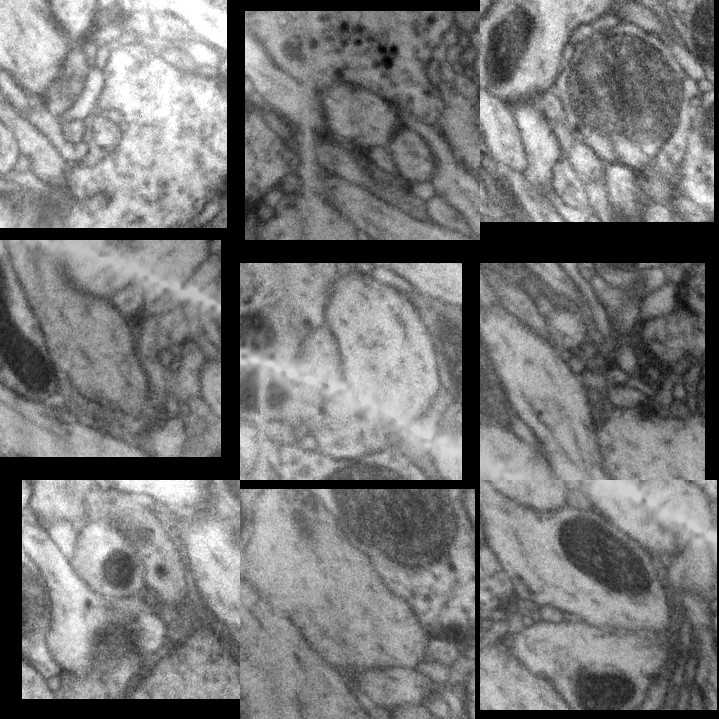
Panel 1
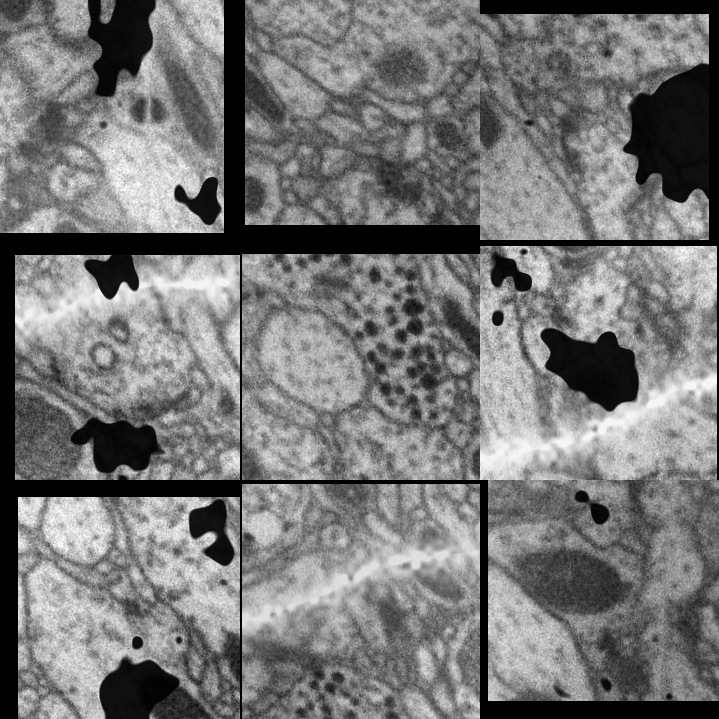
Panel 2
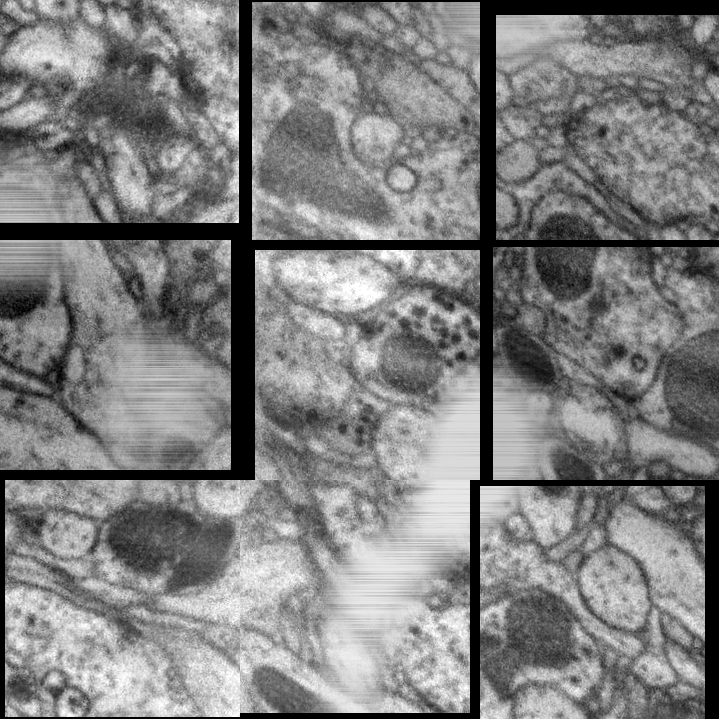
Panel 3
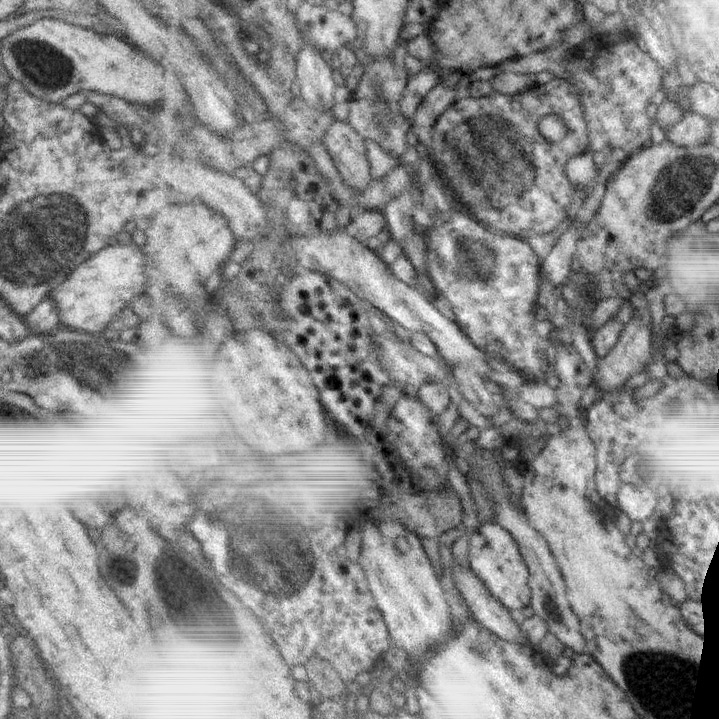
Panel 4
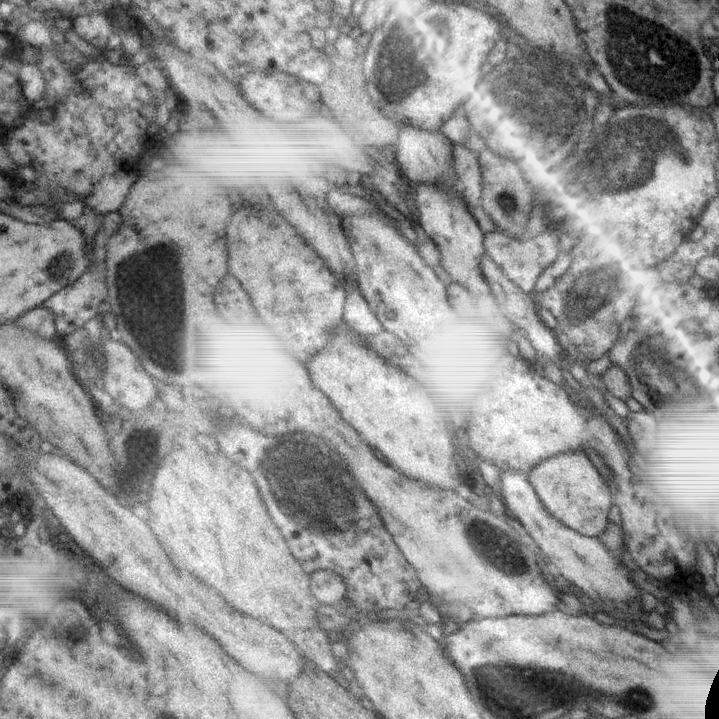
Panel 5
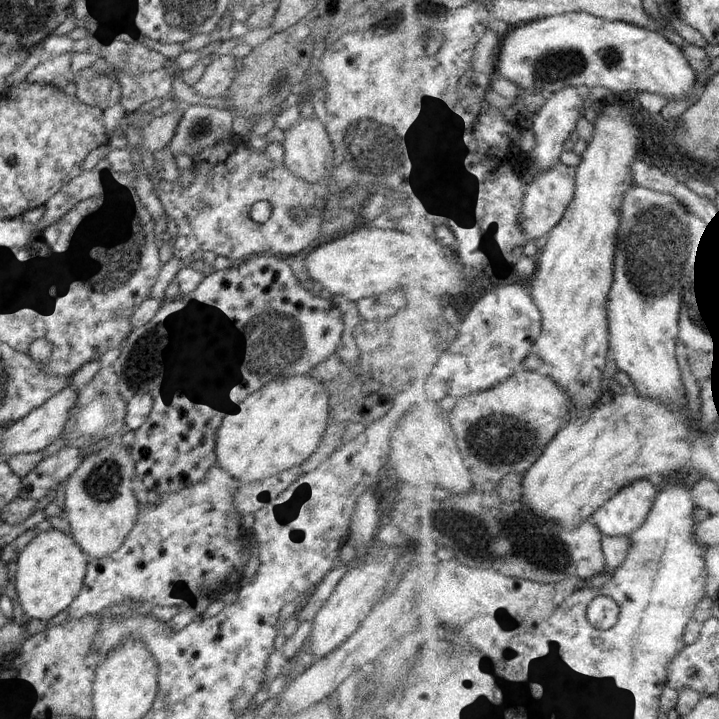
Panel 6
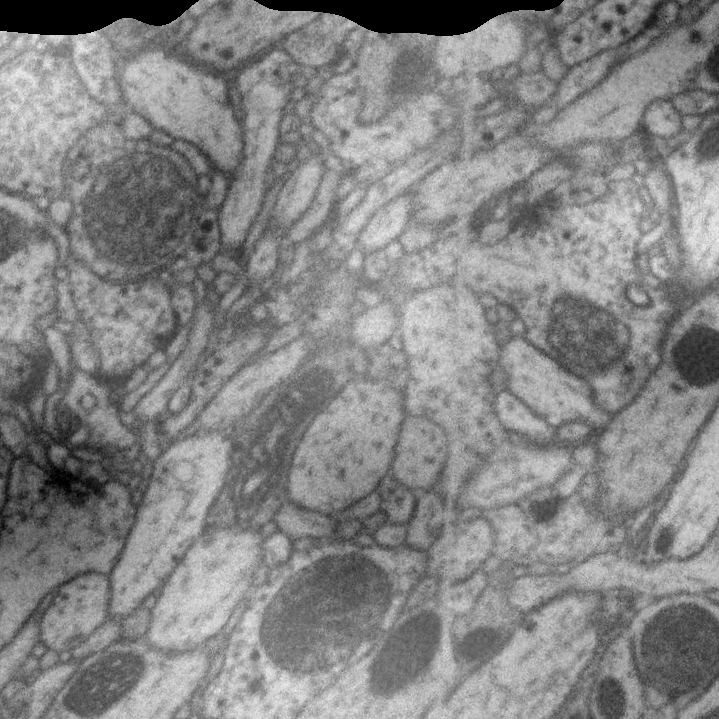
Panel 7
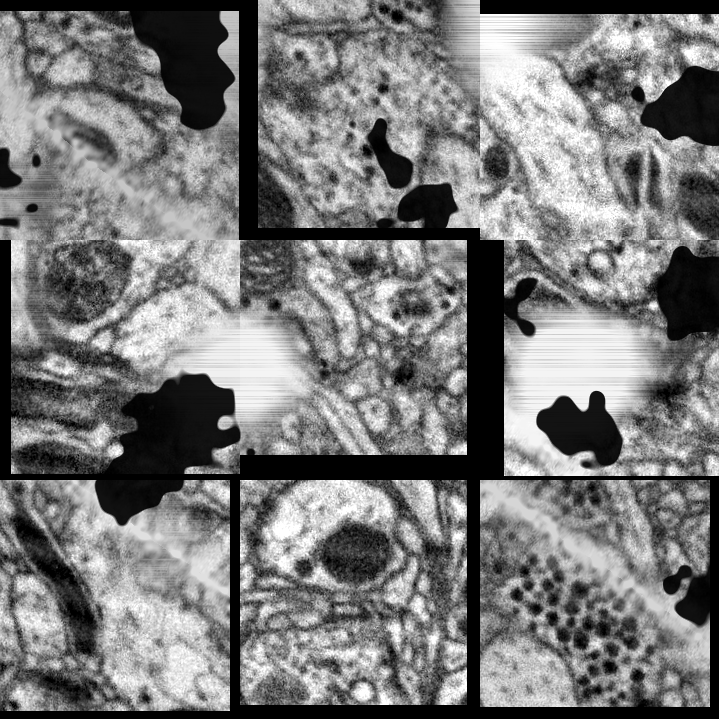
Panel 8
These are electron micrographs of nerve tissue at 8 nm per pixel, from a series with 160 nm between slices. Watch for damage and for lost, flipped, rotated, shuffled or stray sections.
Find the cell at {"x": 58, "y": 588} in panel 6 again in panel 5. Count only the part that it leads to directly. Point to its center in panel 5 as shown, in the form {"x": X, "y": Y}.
{"x": 569, "y": 486}

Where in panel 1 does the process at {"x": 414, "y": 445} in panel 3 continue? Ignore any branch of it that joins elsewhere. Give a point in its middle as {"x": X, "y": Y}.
{"x": 386, "y": 351}

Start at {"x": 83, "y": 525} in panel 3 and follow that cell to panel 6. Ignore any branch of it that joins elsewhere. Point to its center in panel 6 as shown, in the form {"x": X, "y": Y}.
{"x": 630, "y": 511}

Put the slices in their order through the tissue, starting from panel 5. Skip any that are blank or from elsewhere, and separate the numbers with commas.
5, 1, 7, 4, 8, 2, 6, 3

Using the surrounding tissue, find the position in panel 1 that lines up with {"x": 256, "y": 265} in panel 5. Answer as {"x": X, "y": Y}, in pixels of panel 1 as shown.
{"x": 349, "y": 310}

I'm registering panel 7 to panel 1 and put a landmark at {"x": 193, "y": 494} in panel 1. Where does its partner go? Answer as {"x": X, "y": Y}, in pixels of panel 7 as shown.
{"x": 552, "y": 637}

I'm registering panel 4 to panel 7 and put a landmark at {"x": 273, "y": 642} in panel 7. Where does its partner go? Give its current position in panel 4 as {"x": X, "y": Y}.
{"x": 311, "y": 577}

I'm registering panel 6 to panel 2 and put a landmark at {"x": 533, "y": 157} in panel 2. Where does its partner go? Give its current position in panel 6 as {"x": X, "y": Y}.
{"x": 290, "y": 691}

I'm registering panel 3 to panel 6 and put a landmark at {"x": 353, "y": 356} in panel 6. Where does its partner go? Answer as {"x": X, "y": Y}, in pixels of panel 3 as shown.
{"x": 326, "y": 376}

